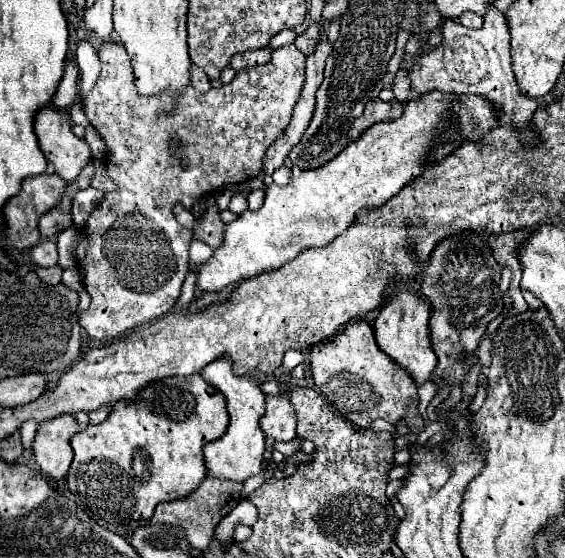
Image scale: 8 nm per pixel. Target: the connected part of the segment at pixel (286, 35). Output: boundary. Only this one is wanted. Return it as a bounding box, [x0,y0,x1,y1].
[269,29,296,48]

